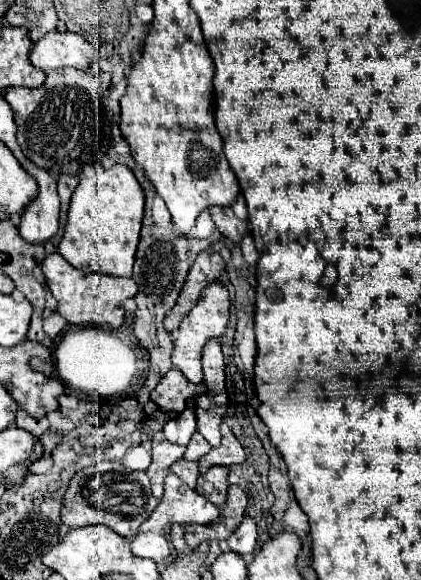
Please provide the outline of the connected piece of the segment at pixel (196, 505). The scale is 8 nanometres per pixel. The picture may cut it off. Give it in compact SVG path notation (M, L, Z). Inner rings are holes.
M173 472L165 478L165 492L163 498L159 500L157 508L153 510L153 514L149 516L149 520L145 520L141 524L141 528L137 530L137 536L133 536L131 540L131 550L135 556L143 556L143 558L151 558L157 564L171 564L175 560L175 548L169 546L169 528L171 524L179 522L179 524L209 524L219 516L219 508L211 502L207 502L201 494L197 494L193 488L189 488L187 484L181 484L179 476L175 476Z

